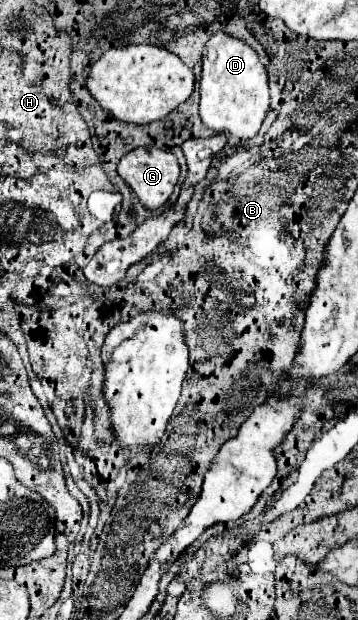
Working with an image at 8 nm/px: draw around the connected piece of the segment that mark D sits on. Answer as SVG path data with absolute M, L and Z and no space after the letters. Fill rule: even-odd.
M215 32L203 52L201 72L201 120L213 132L227 132L241 140L257 136L261 122L269 110L269 86L267 66L259 60L259 54L243 40Z

